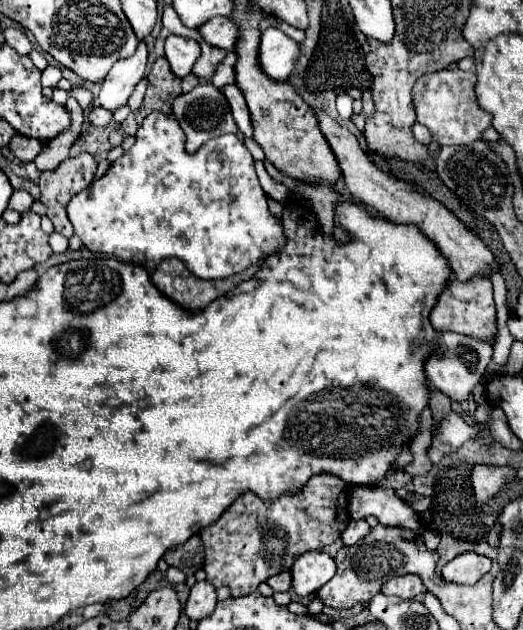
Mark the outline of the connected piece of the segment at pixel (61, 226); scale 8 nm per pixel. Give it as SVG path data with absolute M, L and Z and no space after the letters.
M84 152L76 158L66 158L54 170L46 170L40 176L40 200L48 208L48 218L54 224L54 230L62 236L72 236L72 224L66 216L66 204L72 196L86 190L96 174L96 158L90 152Z

